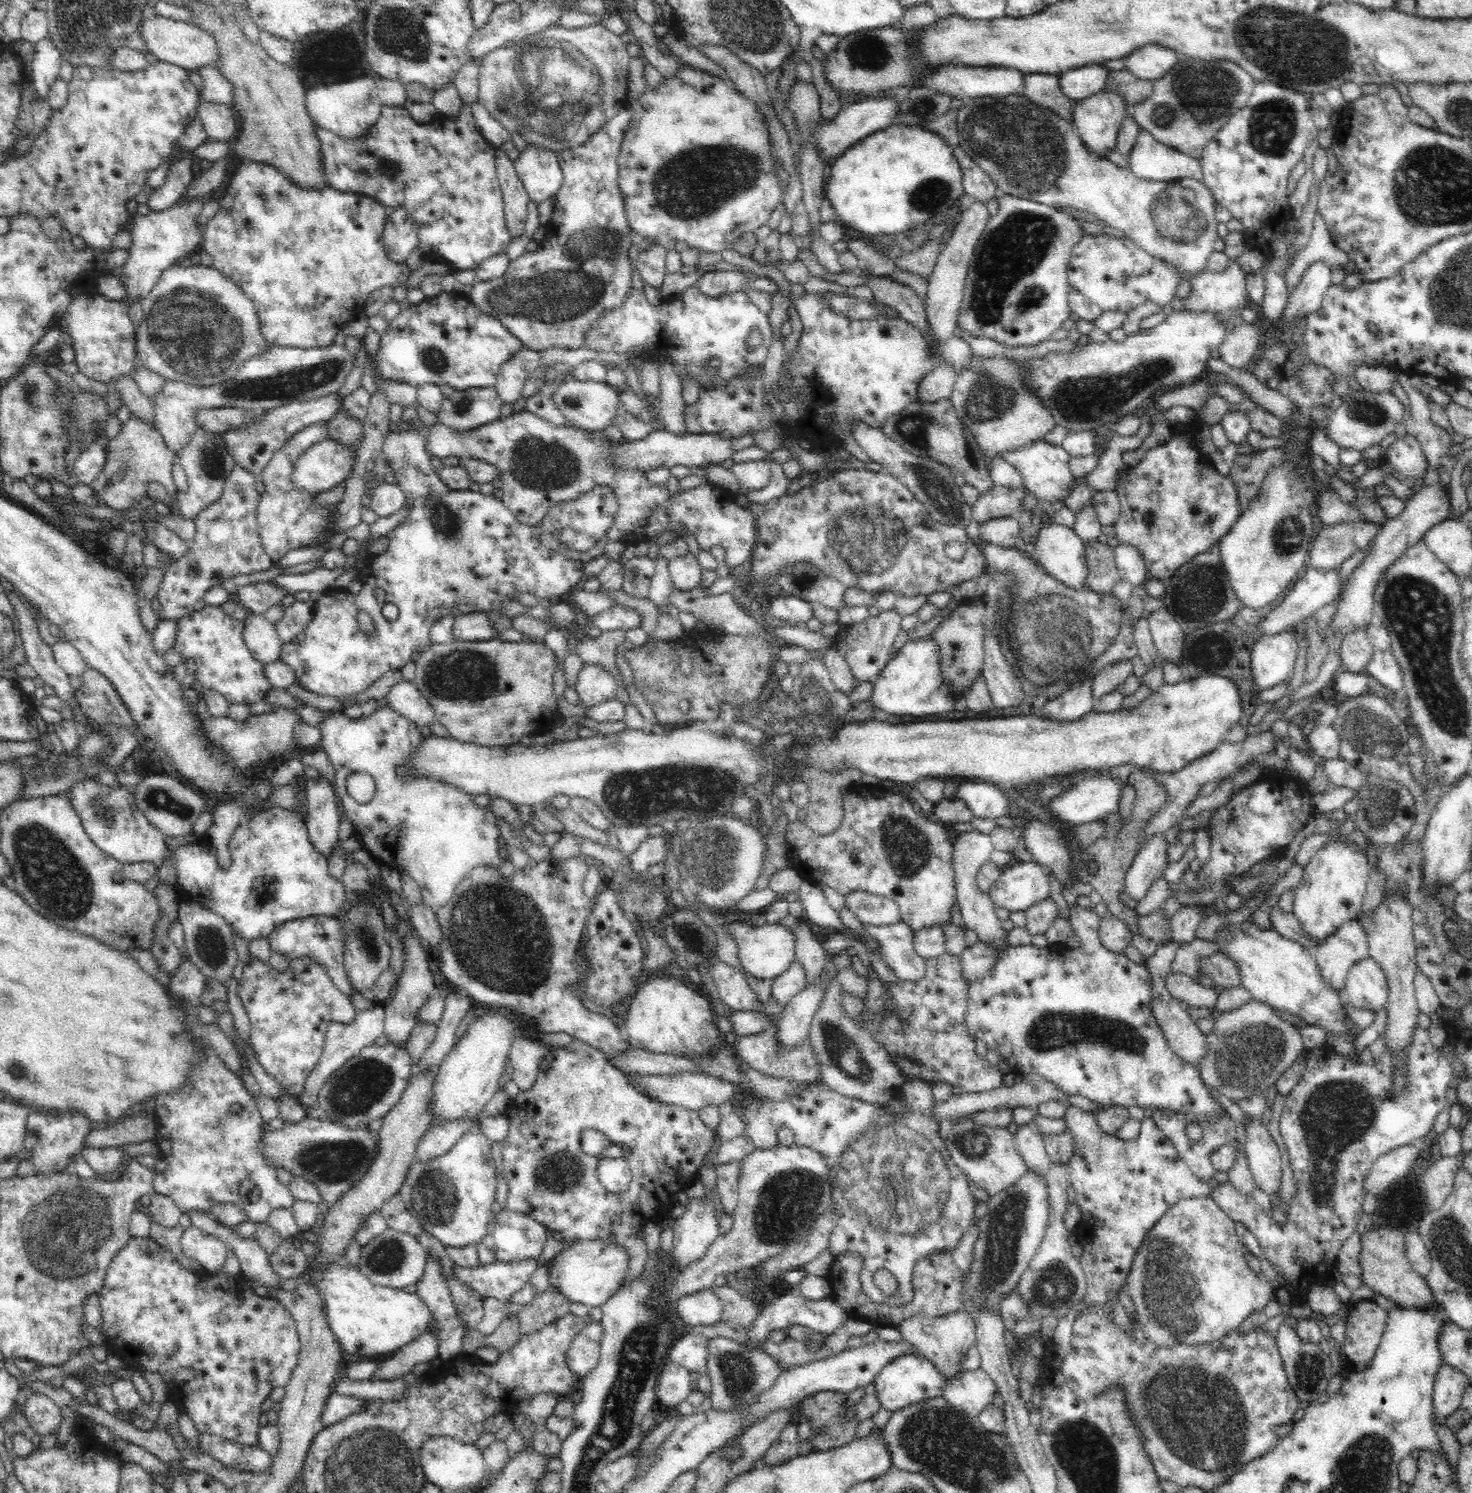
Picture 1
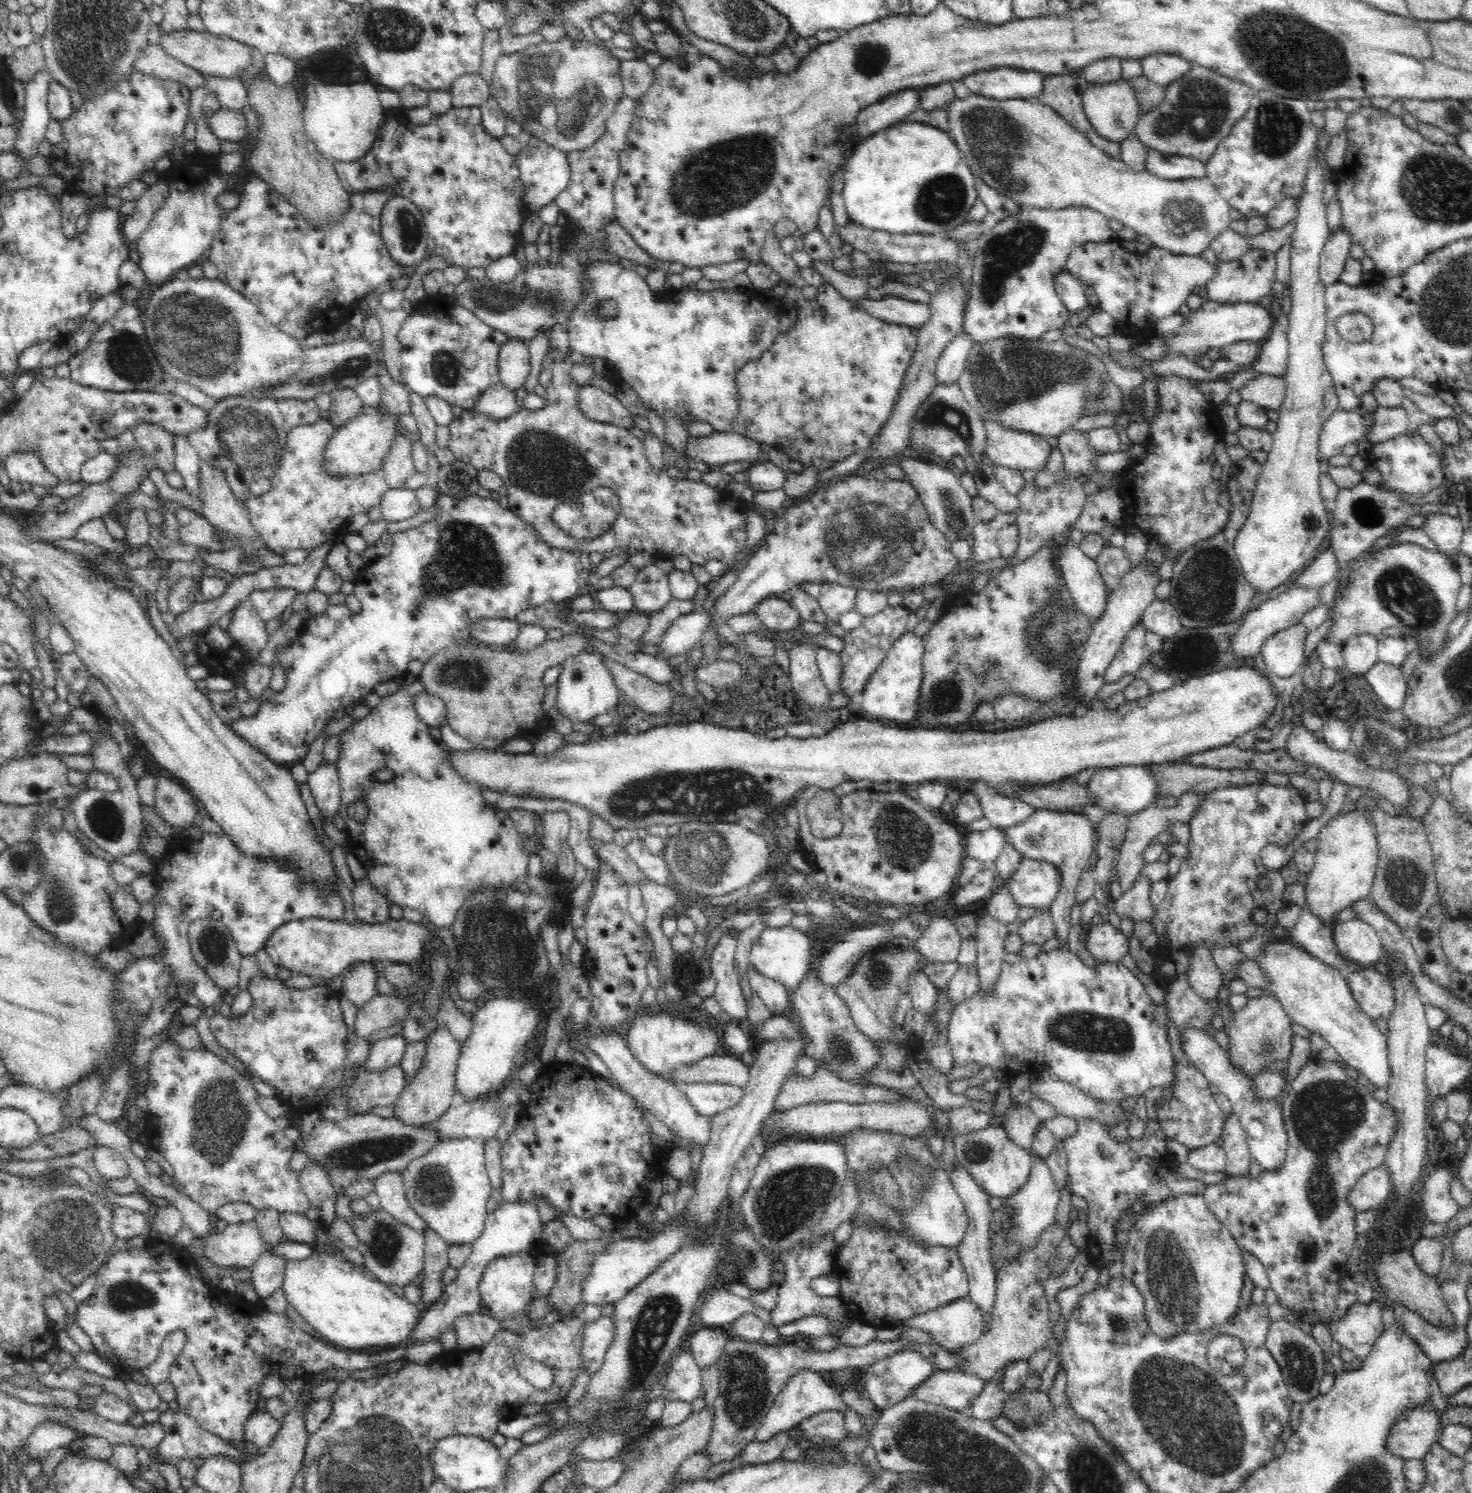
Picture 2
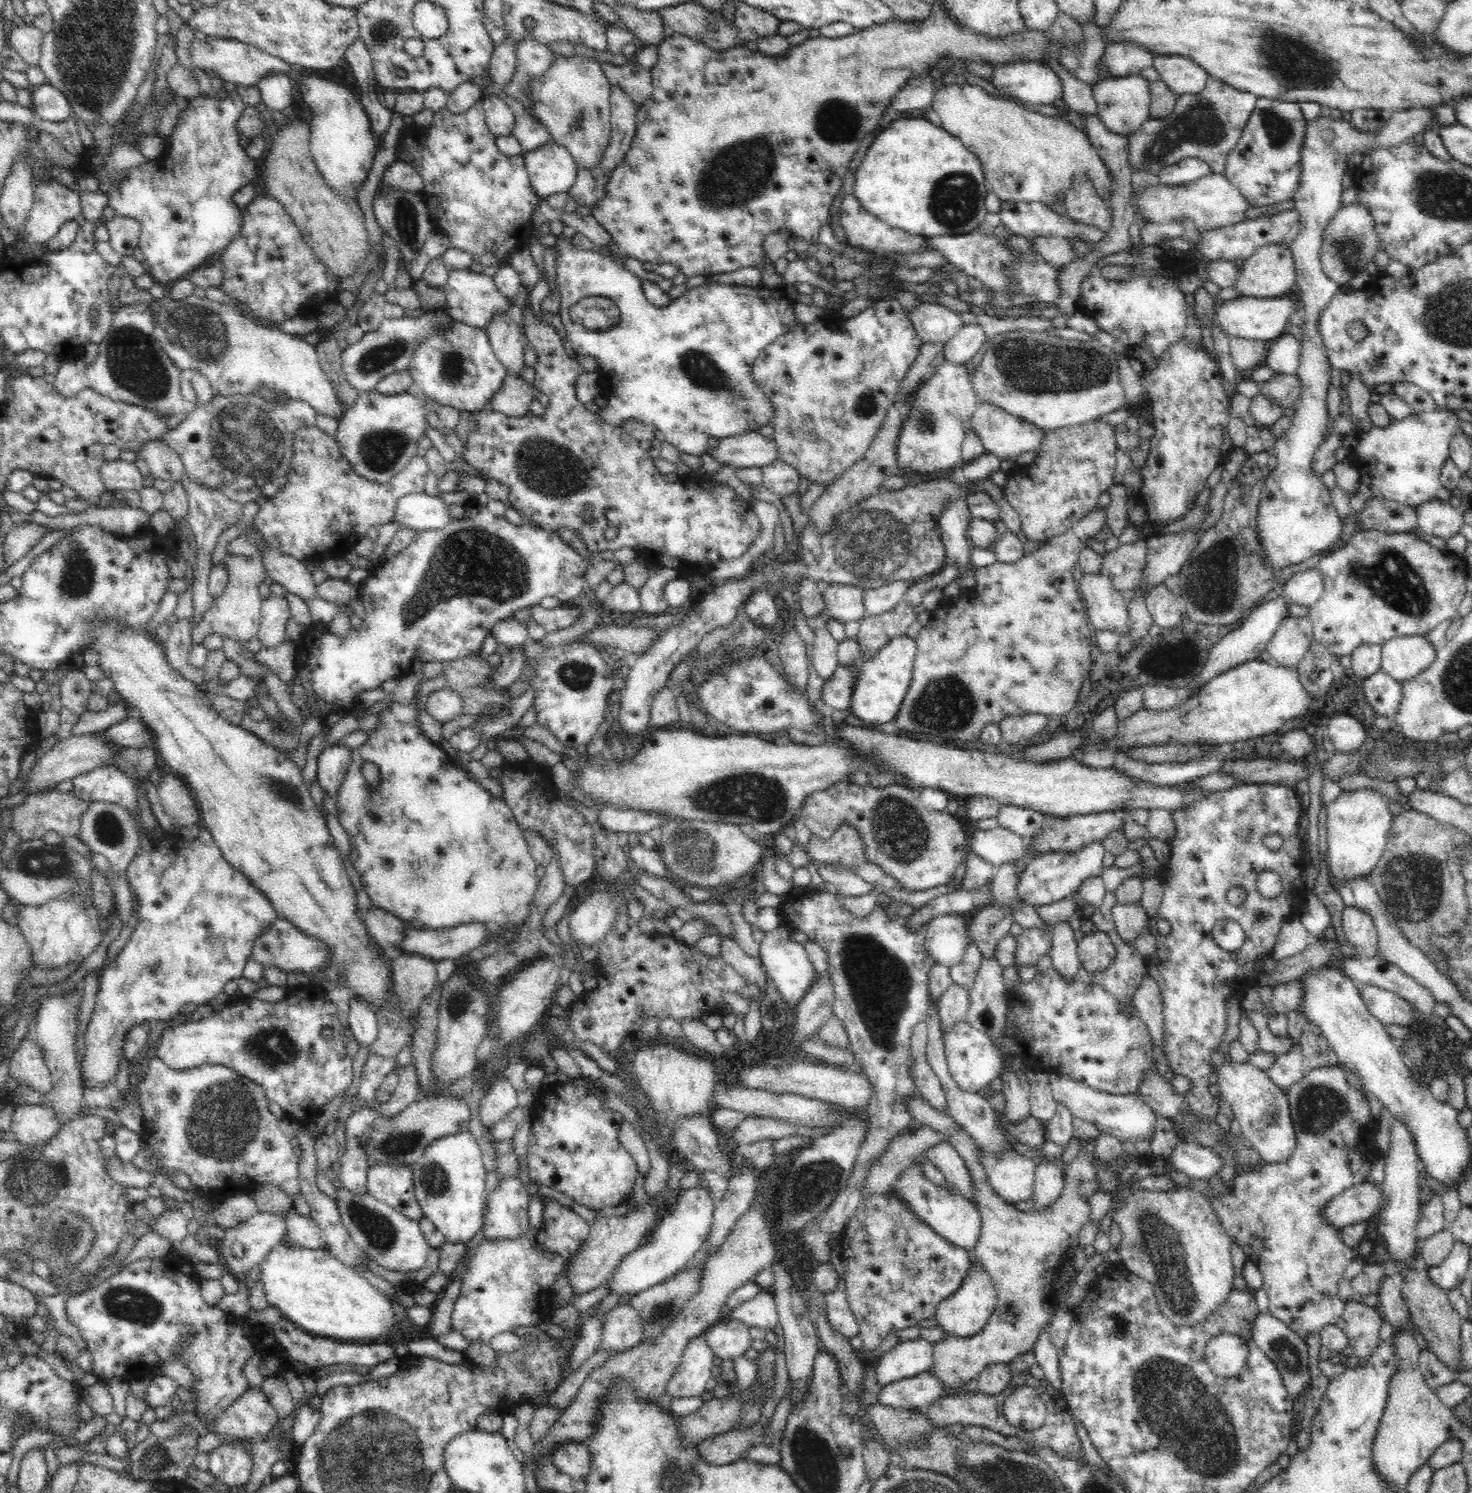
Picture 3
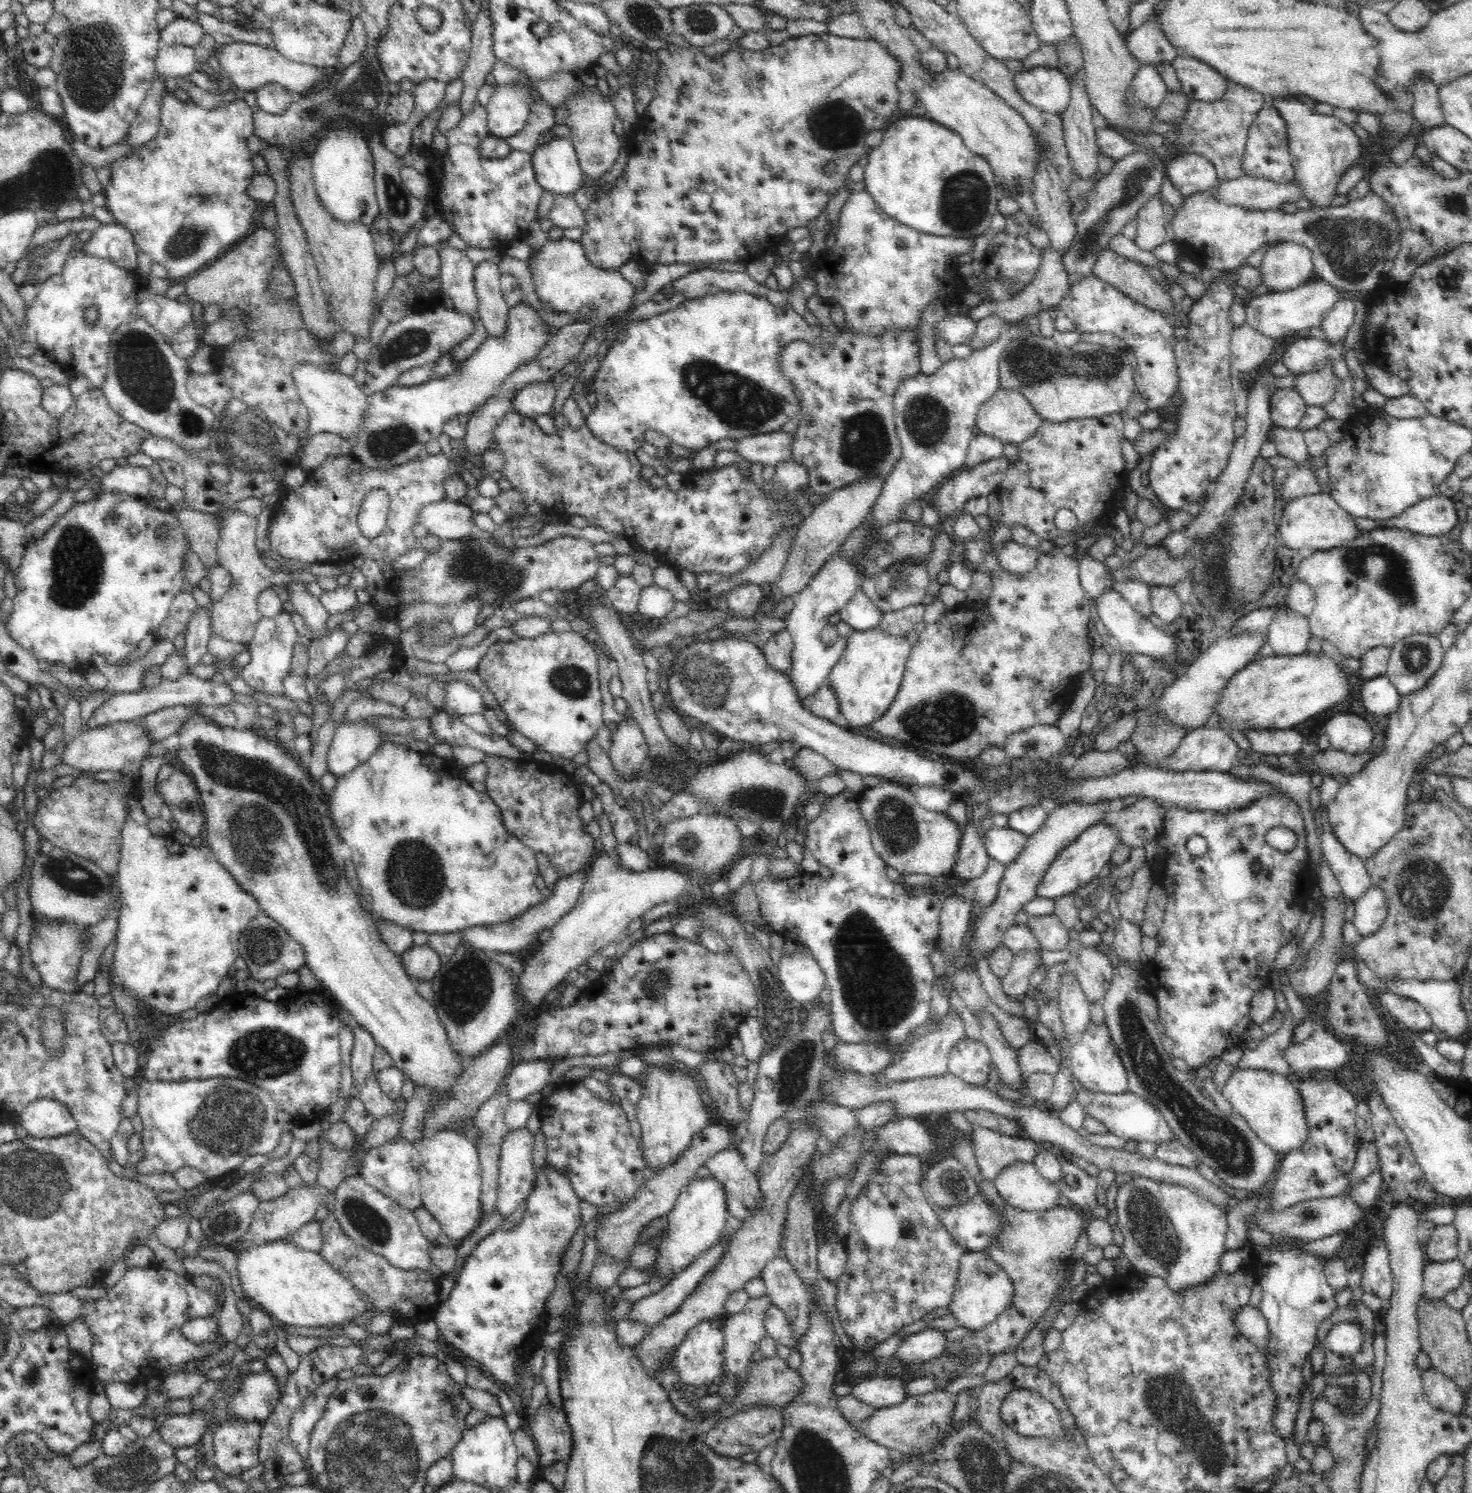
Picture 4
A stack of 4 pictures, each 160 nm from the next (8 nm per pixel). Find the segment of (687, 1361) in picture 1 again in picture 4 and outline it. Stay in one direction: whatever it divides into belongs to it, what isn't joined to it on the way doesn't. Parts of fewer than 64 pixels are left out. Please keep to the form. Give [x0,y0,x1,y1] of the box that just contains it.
[722,1293,774,1375]

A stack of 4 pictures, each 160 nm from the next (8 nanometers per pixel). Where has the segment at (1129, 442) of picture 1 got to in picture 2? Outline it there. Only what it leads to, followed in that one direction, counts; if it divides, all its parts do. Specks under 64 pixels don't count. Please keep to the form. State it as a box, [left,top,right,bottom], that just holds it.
[971,513,1017,562]

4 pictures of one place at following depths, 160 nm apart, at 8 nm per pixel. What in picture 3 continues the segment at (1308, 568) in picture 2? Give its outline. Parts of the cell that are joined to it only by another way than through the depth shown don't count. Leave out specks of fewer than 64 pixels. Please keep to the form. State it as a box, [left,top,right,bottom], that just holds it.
[1283,568,1324,608]

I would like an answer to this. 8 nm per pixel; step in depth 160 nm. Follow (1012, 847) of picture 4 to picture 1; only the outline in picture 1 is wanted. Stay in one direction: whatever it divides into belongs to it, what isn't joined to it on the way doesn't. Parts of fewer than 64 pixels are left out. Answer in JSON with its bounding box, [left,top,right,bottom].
[953,829,1008,950]

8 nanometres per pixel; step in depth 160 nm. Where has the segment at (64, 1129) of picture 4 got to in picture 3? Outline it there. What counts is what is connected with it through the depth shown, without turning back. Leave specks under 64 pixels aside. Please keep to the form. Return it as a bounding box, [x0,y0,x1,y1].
[11,1103,65,1145]

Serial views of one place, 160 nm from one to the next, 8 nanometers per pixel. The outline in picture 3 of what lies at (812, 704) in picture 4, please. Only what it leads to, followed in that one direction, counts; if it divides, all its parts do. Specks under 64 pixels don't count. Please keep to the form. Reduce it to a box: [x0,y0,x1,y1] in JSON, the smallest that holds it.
[820,665,856,710]

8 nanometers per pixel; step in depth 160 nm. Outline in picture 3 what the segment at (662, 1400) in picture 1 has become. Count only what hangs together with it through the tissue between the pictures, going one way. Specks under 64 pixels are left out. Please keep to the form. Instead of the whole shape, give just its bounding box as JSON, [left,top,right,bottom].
[667,1333,715,1399]

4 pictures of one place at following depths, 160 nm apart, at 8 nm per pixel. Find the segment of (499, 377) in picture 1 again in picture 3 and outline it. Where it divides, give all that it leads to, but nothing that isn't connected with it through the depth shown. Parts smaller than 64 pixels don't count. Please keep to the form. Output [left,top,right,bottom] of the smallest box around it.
[484,312,525,375]

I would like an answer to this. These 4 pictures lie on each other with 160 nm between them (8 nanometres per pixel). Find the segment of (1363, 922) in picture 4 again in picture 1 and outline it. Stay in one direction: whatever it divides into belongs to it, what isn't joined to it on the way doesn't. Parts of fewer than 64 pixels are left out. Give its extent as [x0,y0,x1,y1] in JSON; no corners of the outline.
[1313,919,1370,993]

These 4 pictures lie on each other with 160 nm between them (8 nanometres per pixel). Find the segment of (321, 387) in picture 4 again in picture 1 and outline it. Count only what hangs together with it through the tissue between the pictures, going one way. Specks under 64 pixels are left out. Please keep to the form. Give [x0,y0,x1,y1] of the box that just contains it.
[135,263,272,386]

